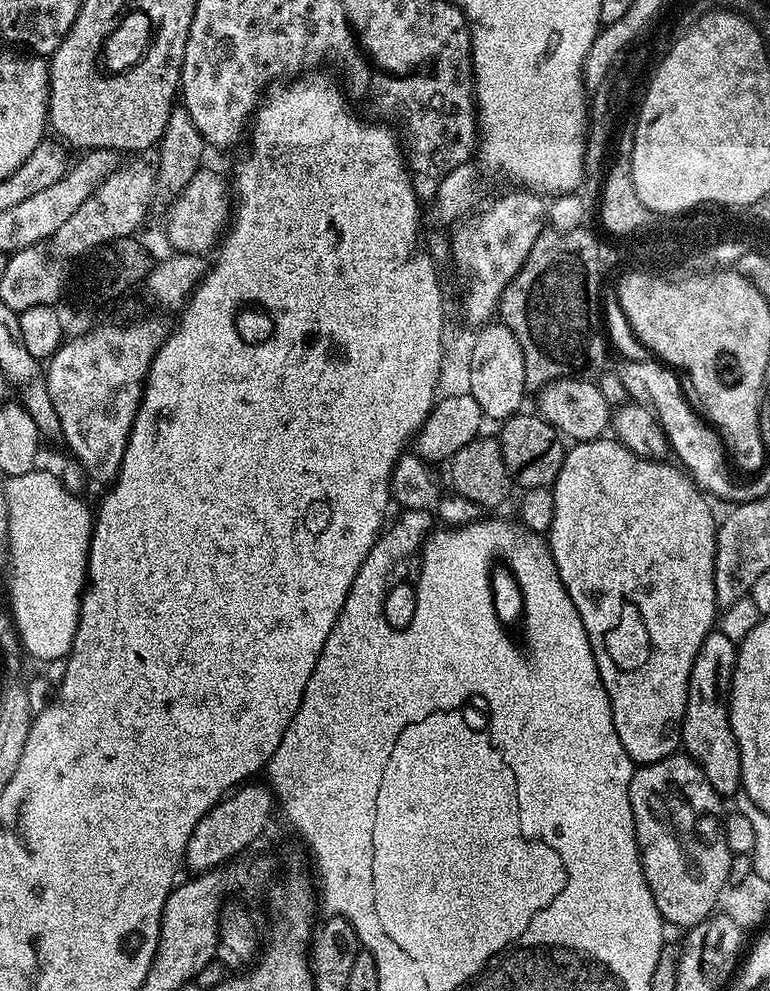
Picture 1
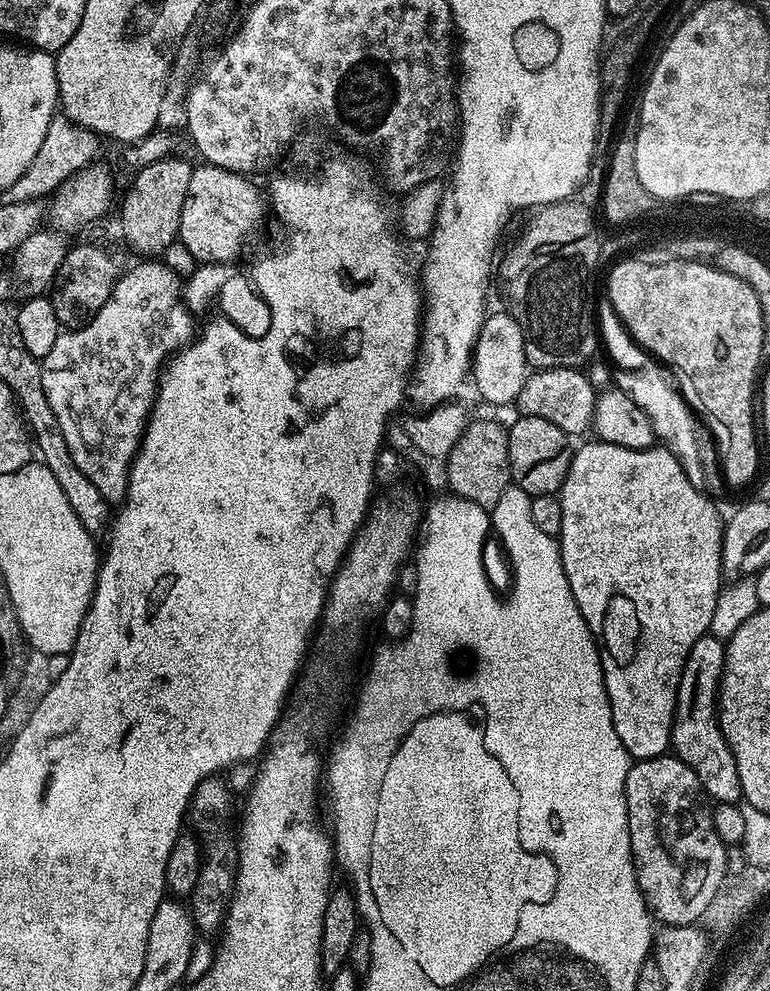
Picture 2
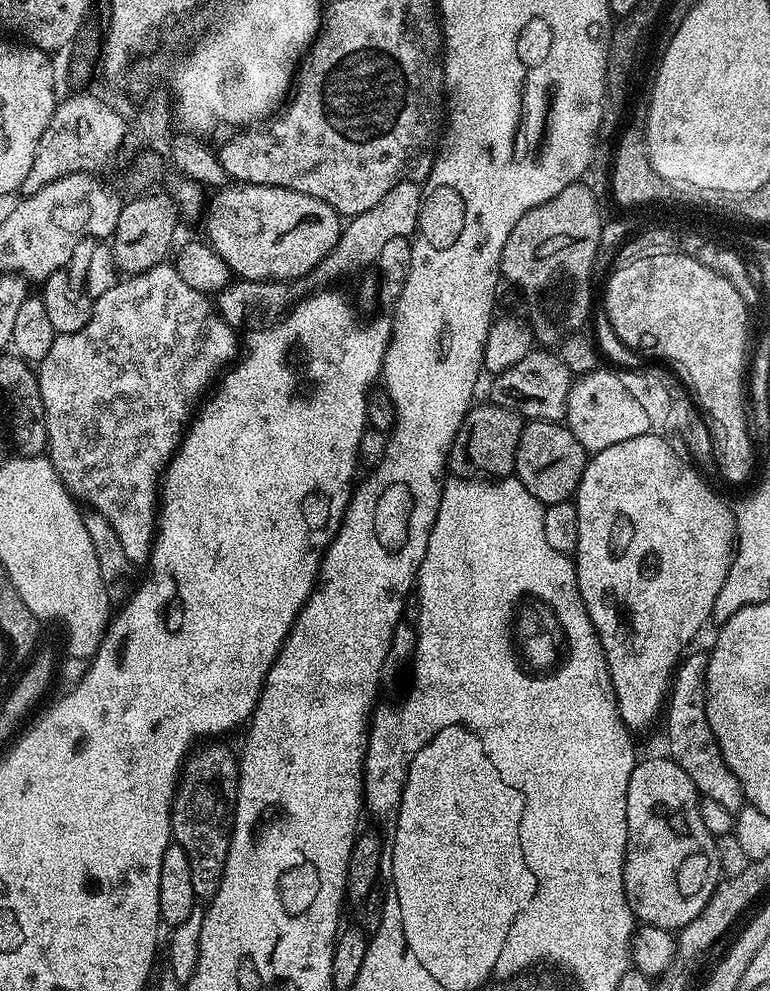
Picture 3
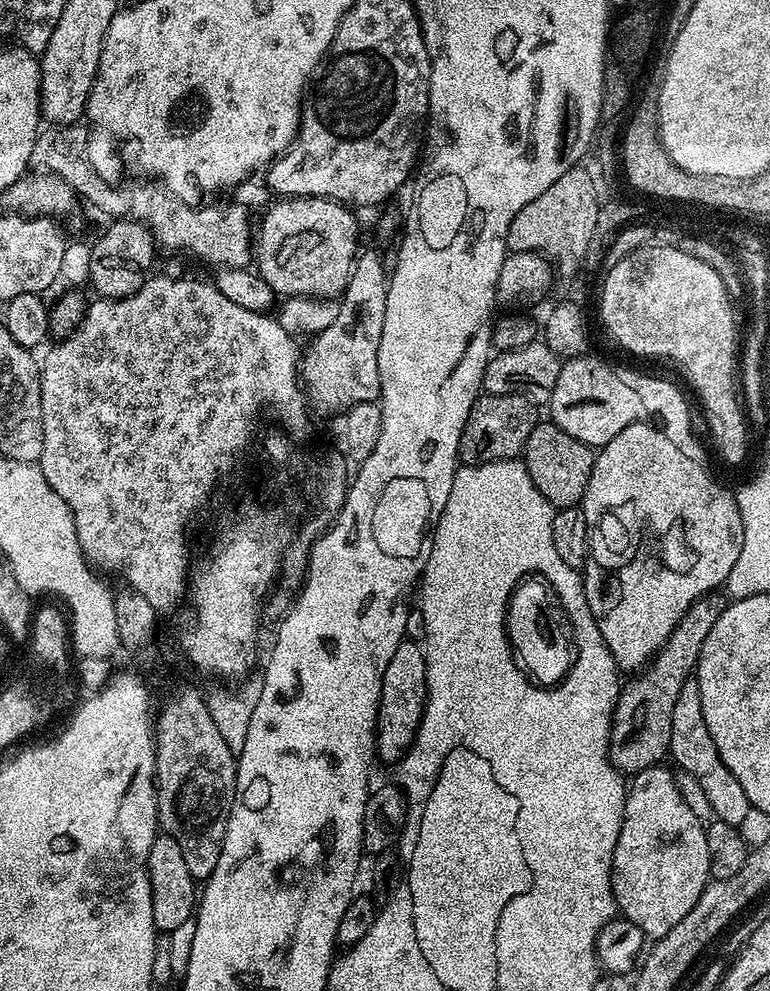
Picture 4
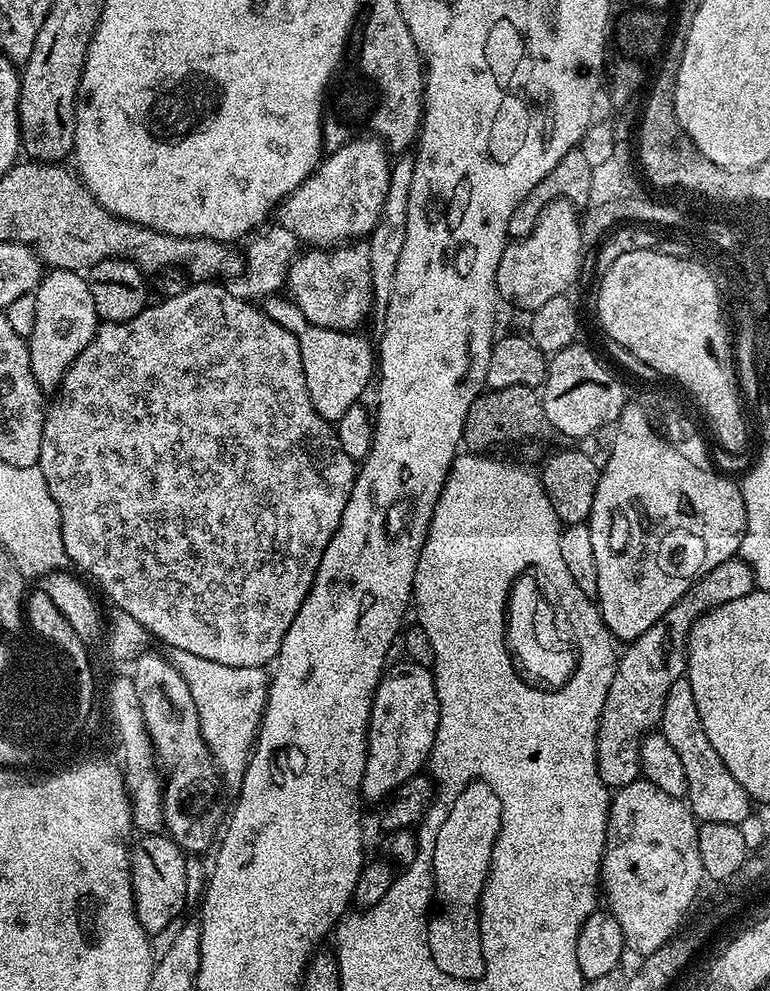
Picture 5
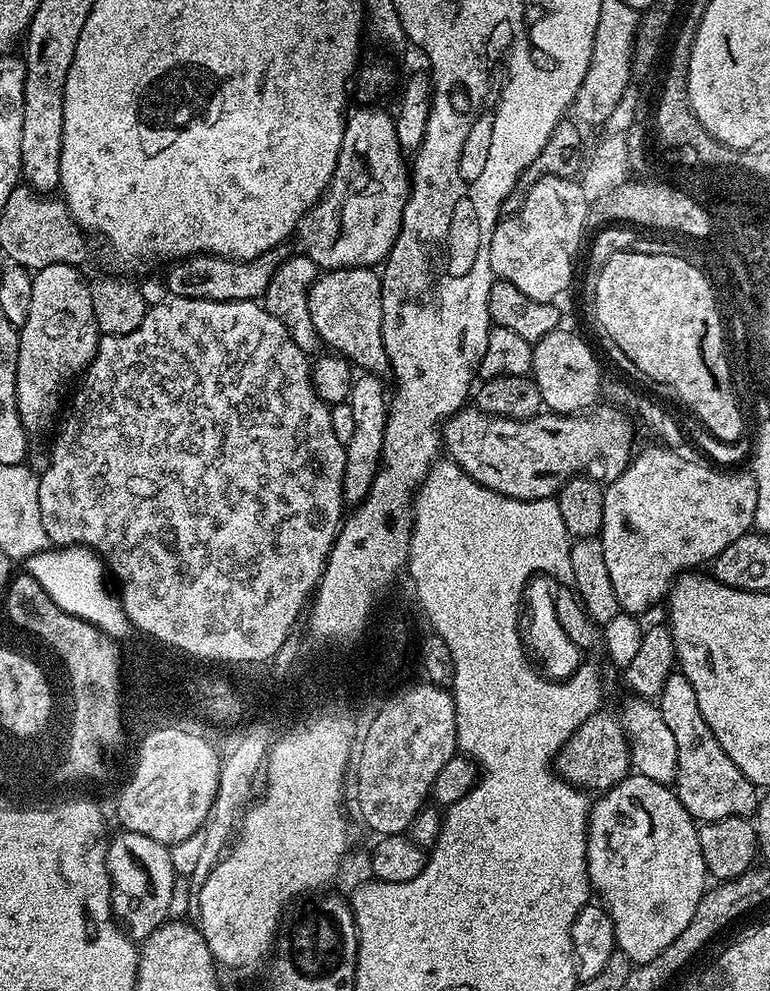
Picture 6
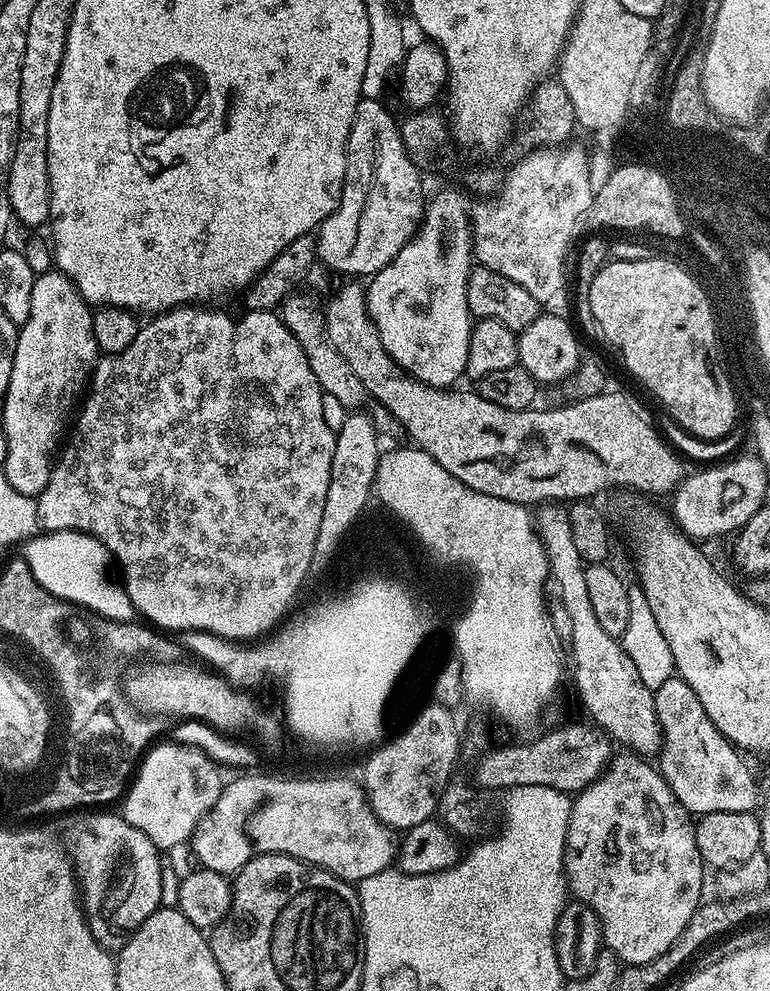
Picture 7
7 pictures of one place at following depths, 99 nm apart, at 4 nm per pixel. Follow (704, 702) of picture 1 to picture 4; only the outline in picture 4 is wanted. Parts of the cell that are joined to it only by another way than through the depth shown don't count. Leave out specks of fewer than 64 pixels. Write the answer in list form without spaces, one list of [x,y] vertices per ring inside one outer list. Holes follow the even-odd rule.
[[[695,678],[688,680],[678,694],[678,702],[674,702],[674,719],[670,721],[671,759],[676,759],[676,768],[690,774],[694,782],[702,785],[706,794],[706,802],[710,802],[712,815],[717,820],[739,826],[746,812],[753,808],[746,798],[746,790],[738,783],[738,778],[726,770],[726,762],[718,754],[718,746],[714,746],[714,738],[710,738],[710,730],[706,730],[706,718],[702,718],[702,694],[698,694],[698,682]]]

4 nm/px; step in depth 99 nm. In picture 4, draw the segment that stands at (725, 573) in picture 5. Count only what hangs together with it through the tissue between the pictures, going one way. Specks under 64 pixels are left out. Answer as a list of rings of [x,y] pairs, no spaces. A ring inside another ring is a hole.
[[[719,591],[705,592],[690,606],[690,610],[674,626],[670,638],[657,650],[650,663],[639,674],[633,675],[632,680],[620,689],[620,697],[616,699],[616,708],[612,711],[612,737],[608,739],[608,756],[612,765],[628,778],[635,778],[639,772],[647,768],[657,767],[663,756],[669,755],[670,721],[674,719],[674,702],[678,702],[678,694],[688,680],[693,679],[696,663],[702,654],[702,642],[706,642],[706,634],[710,634],[710,626],[718,622],[722,610],[726,607],[726,600]]]

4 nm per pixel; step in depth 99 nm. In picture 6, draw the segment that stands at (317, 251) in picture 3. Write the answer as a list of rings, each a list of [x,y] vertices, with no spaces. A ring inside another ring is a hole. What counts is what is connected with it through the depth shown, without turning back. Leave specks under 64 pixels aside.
[[[375,267],[342,268],[317,275],[308,292],[310,318],[314,318],[314,330],[329,349],[343,356],[361,373],[384,374],[389,371],[388,355],[382,338],[382,286],[381,273]]]

